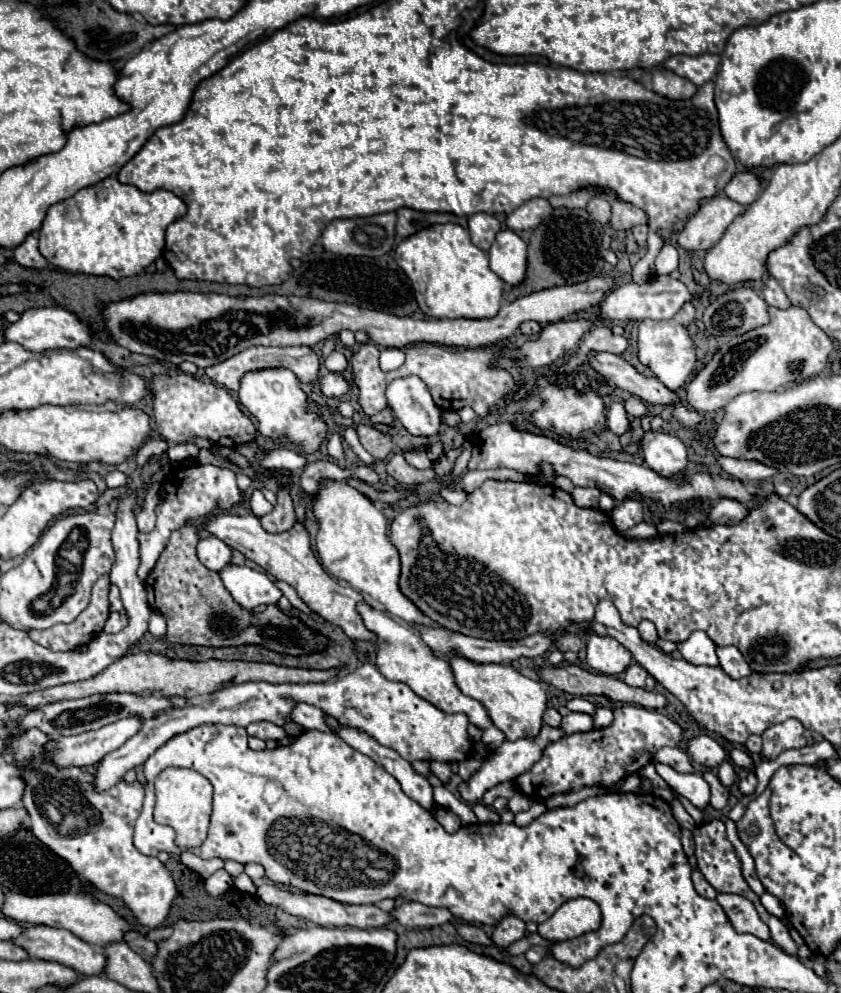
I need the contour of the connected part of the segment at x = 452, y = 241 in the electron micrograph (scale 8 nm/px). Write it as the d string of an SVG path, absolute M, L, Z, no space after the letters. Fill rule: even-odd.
M458 224L426 228L396 248L396 264L412 282L420 310L432 318L492 318L500 310L504 282L488 268L484 250L472 244L468 230Z

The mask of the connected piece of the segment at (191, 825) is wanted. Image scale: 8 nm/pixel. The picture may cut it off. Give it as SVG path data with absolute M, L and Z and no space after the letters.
M166 768L156 778L156 806L154 820L164 826L172 826L176 832L176 844L180 848L194 848L208 836L212 812L212 784L196 770Z

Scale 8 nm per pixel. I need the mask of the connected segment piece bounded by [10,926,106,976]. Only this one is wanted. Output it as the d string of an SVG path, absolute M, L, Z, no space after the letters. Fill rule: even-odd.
M26 926L24 934L20 934L20 938L12 938L12 944L20 946L22 950L28 952L30 958L38 958L38 960L50 960L50 962L58 962L64 964L72 970L76 970L78 974L84 976L94 976L94 974L102 974L106 958L104 952L92 944L82 942L80 938L76 938L72 932L62 930L62 928L50 928L50 926Z

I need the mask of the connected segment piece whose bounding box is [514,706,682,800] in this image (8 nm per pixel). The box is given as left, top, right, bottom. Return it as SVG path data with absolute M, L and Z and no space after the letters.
M620 706L614 710L612 726L590 730L588 734L570 734L568 738L548 744L544 762L536 762L514 782L518 790L532 800L546 800L552 794L572 792L582 786L610 786L646 766L658 748L678 746L680 738L682 728L664 714L650 712L642 706Z

